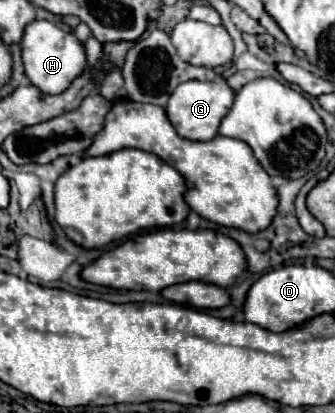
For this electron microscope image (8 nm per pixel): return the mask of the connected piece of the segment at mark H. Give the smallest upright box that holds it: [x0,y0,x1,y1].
[20,20,86,94]

